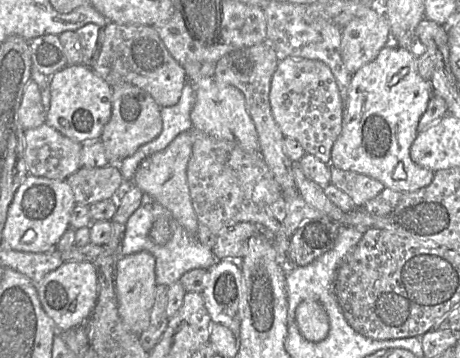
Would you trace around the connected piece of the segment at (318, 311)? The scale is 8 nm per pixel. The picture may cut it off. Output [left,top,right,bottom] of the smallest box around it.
[295,301,328,342]

